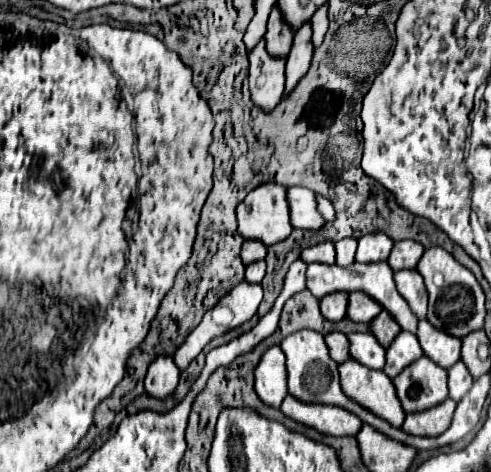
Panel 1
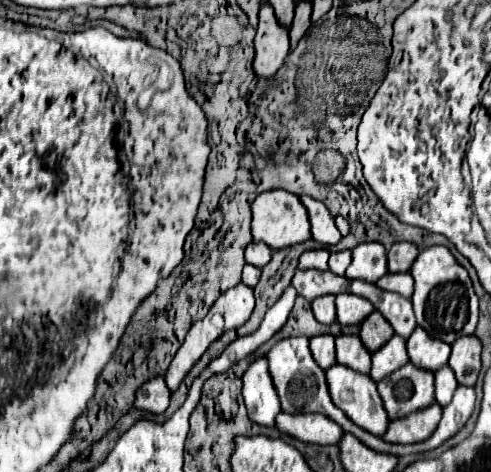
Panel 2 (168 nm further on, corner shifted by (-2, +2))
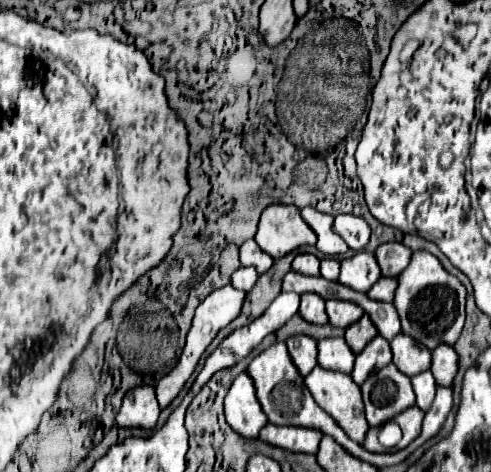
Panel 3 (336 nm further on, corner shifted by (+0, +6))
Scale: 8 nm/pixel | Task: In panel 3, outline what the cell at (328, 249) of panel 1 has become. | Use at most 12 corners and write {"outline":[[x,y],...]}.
{"outline":[[298,254],[292,270],[320,276],[320,260],[314,254]]}

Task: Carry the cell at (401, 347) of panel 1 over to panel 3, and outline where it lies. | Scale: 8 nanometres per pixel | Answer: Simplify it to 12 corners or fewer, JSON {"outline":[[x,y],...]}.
{"outline":[[376,336],[356,356],[350,378],[362,384],[392,362],[390,344]]}

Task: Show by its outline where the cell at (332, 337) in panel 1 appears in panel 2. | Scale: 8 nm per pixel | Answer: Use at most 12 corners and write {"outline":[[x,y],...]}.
{"outline":[[330,334],[310,338],[316,362],[326,370],[336,362]]}

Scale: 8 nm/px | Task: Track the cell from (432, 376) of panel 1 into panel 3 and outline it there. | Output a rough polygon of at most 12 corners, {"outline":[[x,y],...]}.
{"outline":[[394,364],[362,386],[370,428],[414,406],[410,378]]}

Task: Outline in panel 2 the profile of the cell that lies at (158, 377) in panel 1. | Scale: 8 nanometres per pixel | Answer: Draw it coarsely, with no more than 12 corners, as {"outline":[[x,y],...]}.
{"outline":[[164,376],[142,384],[134,406],[162,414],[170,404]]}

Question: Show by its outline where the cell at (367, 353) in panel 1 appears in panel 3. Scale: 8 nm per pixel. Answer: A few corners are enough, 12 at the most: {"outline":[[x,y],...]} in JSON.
{"outline":[[344,338],[318,340],[318,366],[350,374],[354,352]]}

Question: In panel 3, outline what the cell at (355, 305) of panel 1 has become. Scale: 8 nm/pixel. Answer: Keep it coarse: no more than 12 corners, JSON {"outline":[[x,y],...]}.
{"outline":[[338,300],[326,302],[328,324],[348,328],[362,318],[362,308]]}

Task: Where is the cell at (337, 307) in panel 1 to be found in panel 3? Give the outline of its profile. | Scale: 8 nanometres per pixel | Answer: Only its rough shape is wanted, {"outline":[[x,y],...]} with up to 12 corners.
{"outline":[[300,296],[298,312],[310,324],[328,324],[324,300]]}

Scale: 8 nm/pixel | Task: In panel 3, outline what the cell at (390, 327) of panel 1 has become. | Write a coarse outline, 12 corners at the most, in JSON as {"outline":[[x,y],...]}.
{"outline":[[364,314],[346,328],[344,338],[358,354],[378,332]]}

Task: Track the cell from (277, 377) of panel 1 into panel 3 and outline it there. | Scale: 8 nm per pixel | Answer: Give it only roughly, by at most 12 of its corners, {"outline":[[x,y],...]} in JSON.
{"outline":[[246,372],[224,400],[230,428],[244,440],[258,438],[266,414]]}

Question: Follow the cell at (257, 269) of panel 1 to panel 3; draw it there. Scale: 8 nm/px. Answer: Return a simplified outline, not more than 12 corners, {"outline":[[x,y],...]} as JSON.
{"outline":[[238,268],[230,276],[230,284],[250,292],[258,280],[254,268]]}

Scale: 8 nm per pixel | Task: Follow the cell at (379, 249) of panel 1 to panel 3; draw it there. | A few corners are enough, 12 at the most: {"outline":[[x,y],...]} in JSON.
{"outline":[[370,252],[342,260],[338,282],[368,292],[380,278]]}

